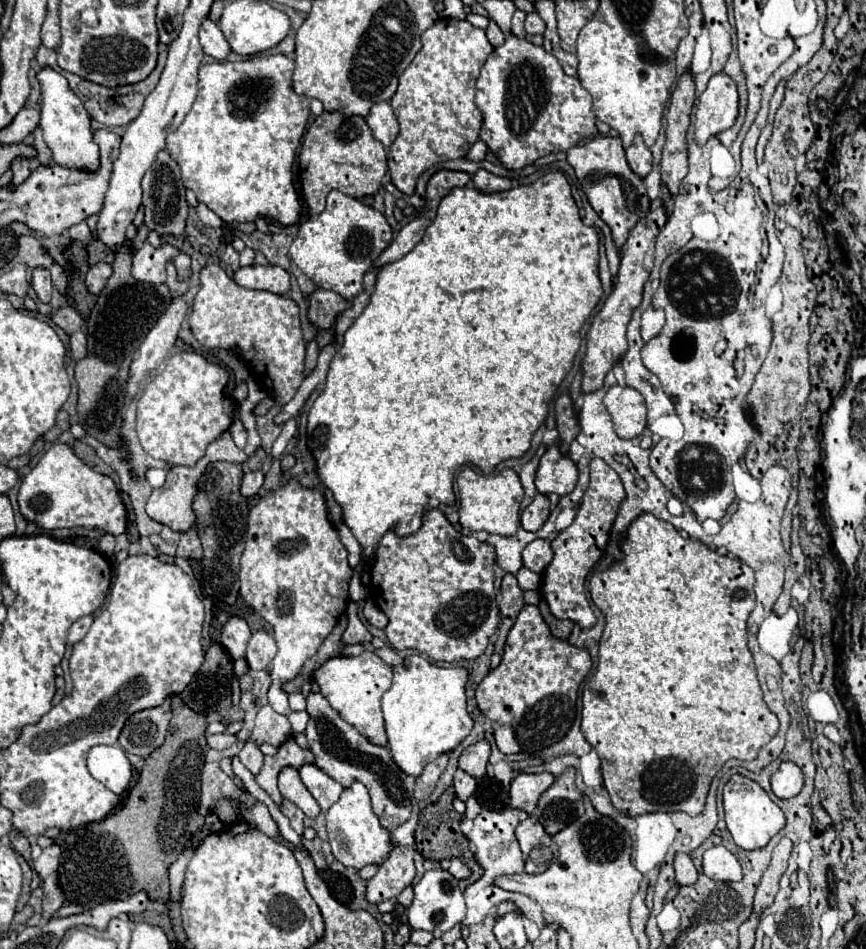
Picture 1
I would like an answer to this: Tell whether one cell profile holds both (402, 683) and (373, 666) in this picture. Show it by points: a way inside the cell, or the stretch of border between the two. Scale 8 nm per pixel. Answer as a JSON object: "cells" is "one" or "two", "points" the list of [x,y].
{"cells":"two","points":[[387,747],[388,738],[385,730],[381,700],[384,693],[392,686],[393,668]]}

